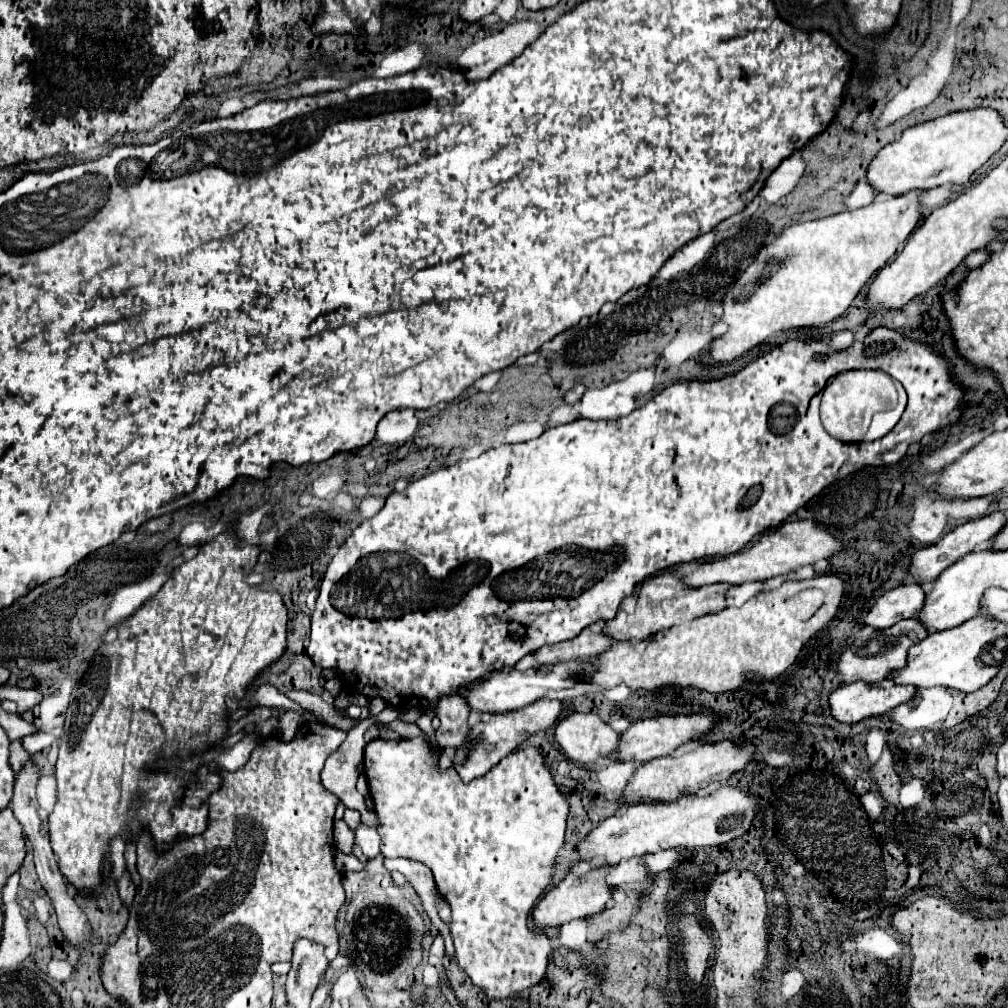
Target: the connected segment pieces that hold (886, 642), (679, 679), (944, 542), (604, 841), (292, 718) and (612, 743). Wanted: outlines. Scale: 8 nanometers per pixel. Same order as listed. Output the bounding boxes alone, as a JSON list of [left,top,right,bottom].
[[835,620,927,684],[587,576,843,692],[907,512,1005,586],[575,786,757,866],[279,710,301,740],[555,714,619,764]]

